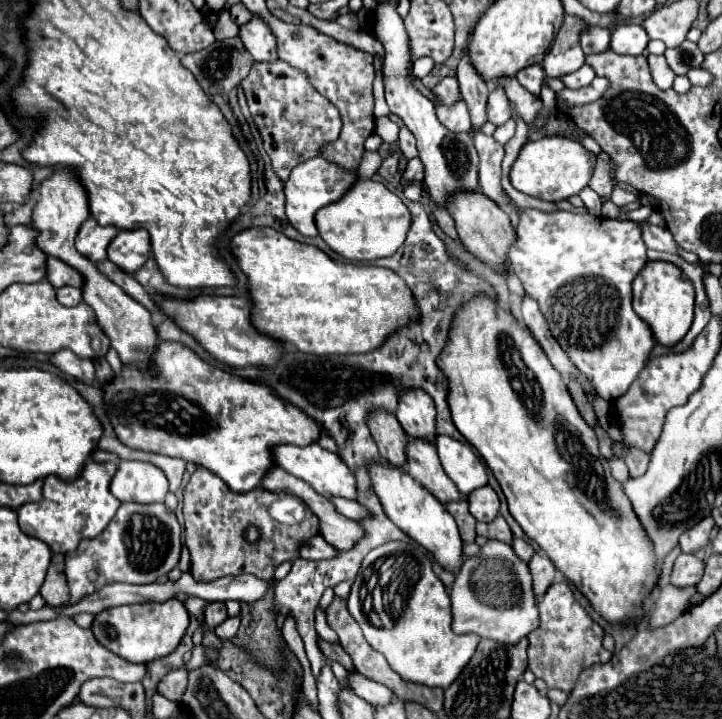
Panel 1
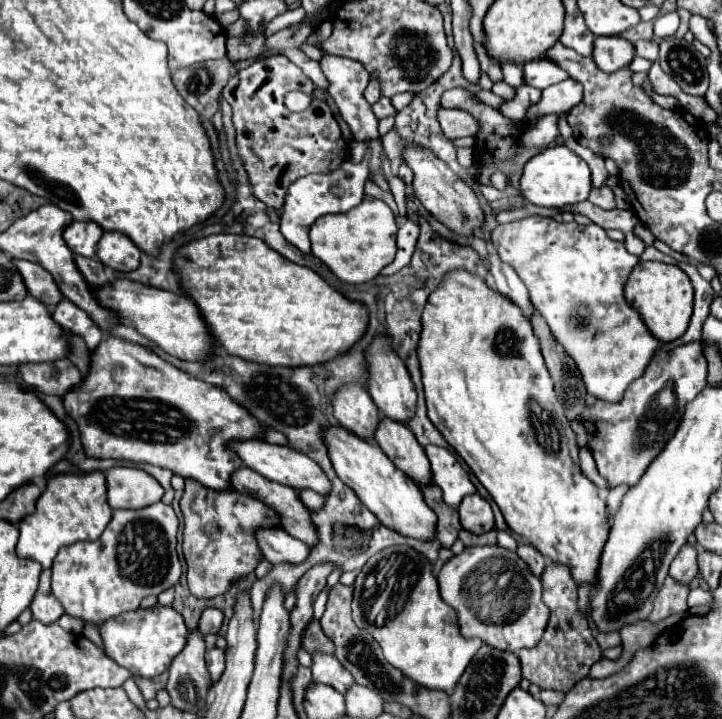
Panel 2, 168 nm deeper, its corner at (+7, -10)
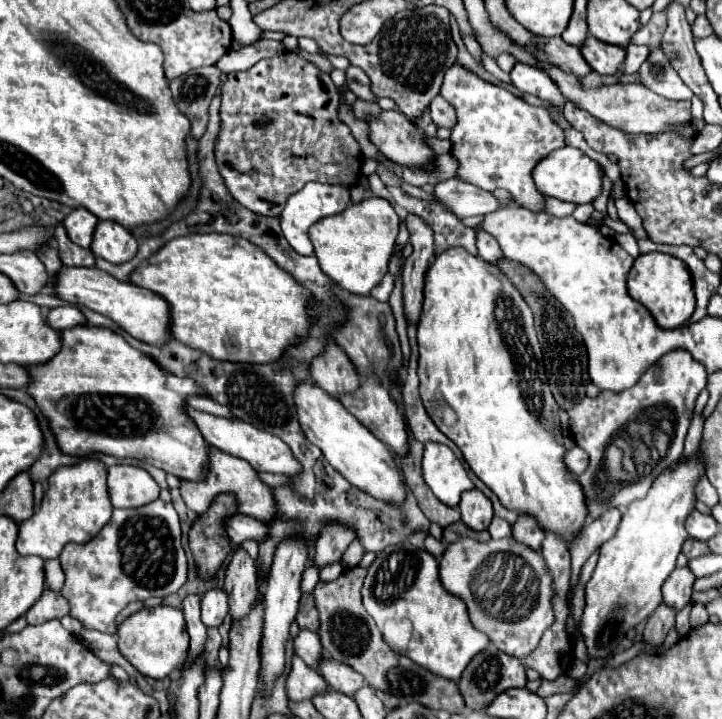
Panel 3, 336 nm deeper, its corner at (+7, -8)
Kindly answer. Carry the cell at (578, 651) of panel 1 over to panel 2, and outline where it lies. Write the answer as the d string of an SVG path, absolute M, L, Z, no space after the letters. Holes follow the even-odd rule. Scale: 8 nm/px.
M547 564L541 576L541 584L543 584L543 602L547 604L551 614L541 642L533 648L523 648L519 652L523 678L527 678L531 684L537 684L543 690L549 688L549 690L567 692L579 680L587 678L589 668L597 660L601 660L601 648L591 634L585 614L577 606L577 584L573 582L567 566ZM555 686L571 686L571 688L555 688Z

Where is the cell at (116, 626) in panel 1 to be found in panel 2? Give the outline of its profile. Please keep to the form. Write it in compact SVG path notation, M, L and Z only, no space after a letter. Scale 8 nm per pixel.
M155 604L153 608L145 610L139 608L135 612L119 614L99 626L99 634L103 640L103 650L109 658L113 658L119 666L127 668L133 676L155 678L163 674L173 658L185 648L187 642L187 628L179 612L167 606Z

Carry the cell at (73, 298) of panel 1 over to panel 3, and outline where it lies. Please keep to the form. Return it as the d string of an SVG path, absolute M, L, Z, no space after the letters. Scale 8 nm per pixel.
M67 304L67 306L59 306L59 308L53 308L47 312L47 324L53 330L67 330L67 328L73 328L83 322L85 322L85 316L79 312L77 306Z

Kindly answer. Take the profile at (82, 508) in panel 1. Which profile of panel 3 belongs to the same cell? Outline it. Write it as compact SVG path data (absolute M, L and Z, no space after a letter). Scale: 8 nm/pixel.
M85 458L79 464L57 468L47 478L47 488L39 510L19 524L17 552L23 556L39 556L43 560L59 558L63 546L70 542L85 544L97 534L111 518L111 500L107 496L107 468L103 462Z

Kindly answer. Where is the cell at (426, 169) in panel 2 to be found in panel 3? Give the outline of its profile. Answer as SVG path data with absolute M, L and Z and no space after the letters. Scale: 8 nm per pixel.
M381 110L377 116L367 116L369 140L389 160L401 166L431 168L433 150L423 142L421 130L397 110Z

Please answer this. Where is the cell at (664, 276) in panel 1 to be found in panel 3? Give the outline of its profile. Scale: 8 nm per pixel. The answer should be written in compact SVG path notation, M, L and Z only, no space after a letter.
M661 252L639 254L627 276L627 288L637 302L649 308L649 312L653 314L653 318L661 328L677 328L685 324L695 310L695 292L693 292L691 274L685 262L669 254L661 254Z

